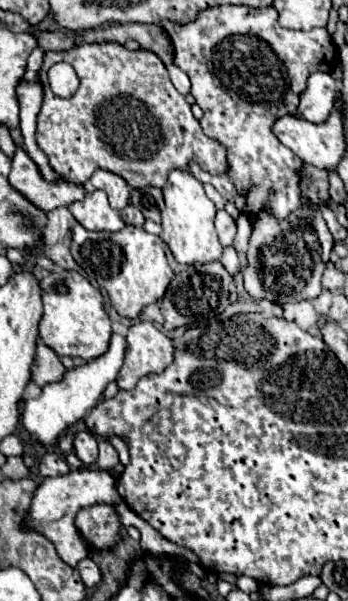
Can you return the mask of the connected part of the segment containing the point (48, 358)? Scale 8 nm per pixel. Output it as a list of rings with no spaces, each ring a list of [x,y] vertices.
[[[38,338],[38,348],[36,348],[36,364],[32,368],[32,380],[38,388],[44,388],[48,382],[60,382],[64,378],[64,366],[58,358],[58,354],[48,348],[40,338]]]

